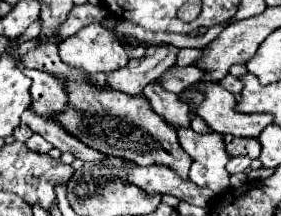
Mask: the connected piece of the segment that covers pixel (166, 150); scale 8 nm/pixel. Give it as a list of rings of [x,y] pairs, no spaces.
[[[41,45],[39,49],[23,55],[21,61],[29,69],[53,73],[67,83],[69,105],[61,115],[57,115],[57,121],[79,141],[105,155],[131,159],[135,165],[165,165],[177,171],[183,179],[189,179],[191,157],[185,155],[183,147],[177,143],[177,131],[151,109],[145,97],[133,97],[113,89],[103,91],[89,85],[89,77],[83,71],[69,67],[59,59],[57,45]]]

